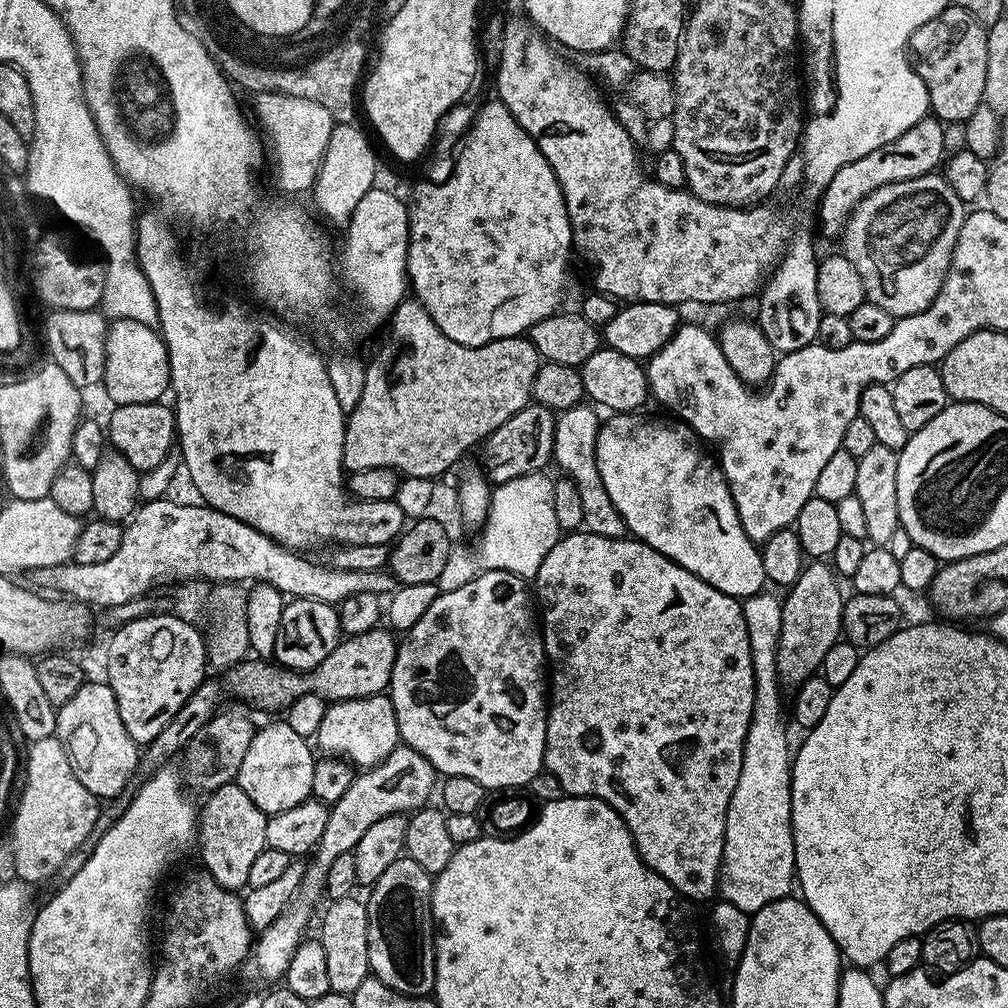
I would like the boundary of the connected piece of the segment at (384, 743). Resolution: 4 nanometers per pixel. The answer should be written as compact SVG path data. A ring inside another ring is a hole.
M391 695L367 696L357 700L337 700L324 709L322 726L314 737L321 753L339 757L360 770L380 764L401 743L398 718L394 714Z

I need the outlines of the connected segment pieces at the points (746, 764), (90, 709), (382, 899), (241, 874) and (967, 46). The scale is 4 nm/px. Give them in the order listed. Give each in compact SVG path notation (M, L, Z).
M761 590L756 593L755 596L749 596L743 601L742 607L744 609L744 617L746 618L746 630L748 631L748 637L750 638L750 654L752 655L752 669L754 670L754 710L752 711L752 717L750 718L750 727L748 728L748 733L746 734L746 742L744 743L744 761L742 762L742 770L738 774L738 786L734 786L734 794L730 798L730 806L726 810L726 834L724 835L724 849L722 850L722 862L720 863L720 882L718 885L719 895L722 900L726 903L732 903L734 906L746 913L754 913L758 910L765 908L770 902L775 900L783 900L785 898L791 897L794 892L794 881L796 880L796 859L794 858L794 838L792 837L792 762L794 759L793 749L790 747L788 749L788 732L784 729L784 716L786 720L786 704L780 701L780 688L781 688L781 678L776 669L776 655L778 654L778 638L780 637L780 631L782 630L782 600L778 595L771 596L768 590Z
M107 682L84 683L70 702L56 709L55 737L64 743L78 782L98 798L118 795L131 782L132 775L137 775L142 752L130 734L126 734L122 714L118 714L116 695Z
M401 858L395 860L382 873L382 878L371 885L368 905L368 966L371 975L378 977L395 992L407 996L433 995L436 986L436 937L432 923L432 886L434 880L429 872L422 870L418 862Z
M236 782L214 790L205 800L208 801L205 802L204 808L202 804L198 812L198 849L200 848L200 856L208 867L205 868L207 875L212 876L214 882L218 882L218 886L223 888L240 890L241 887L243 889L248 883L250 865L254 862L254 858L258 858L258 854L262 854L266 846L269 813L258 810L258 806L254 806L254 802L246 798L246 790L242 790Z
M955 6L943 8L912 36L910 56L928 91L931 115L941 122L966 121L984 103L986 86L986 28Z

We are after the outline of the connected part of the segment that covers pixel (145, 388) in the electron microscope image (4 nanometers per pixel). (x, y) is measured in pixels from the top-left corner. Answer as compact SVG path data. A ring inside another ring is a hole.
M114 320L106 334L106 358L102 389L113 405L160 402L165 399L172 383L168 347L156 328L133 320Z

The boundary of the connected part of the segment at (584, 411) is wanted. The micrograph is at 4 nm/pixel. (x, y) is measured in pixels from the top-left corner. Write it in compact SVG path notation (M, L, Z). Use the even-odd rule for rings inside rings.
M587 403L575 404L570 410L556 416L556 433L553 436L552 460L561 468L565 477L571 478L576 484L578 494L582 497L583 527L589 532L606 538L621 539L626 529L624 519L616 512L614 502L604 489L604 483L596 461L596 439L602 423L596 417L597 409Z

